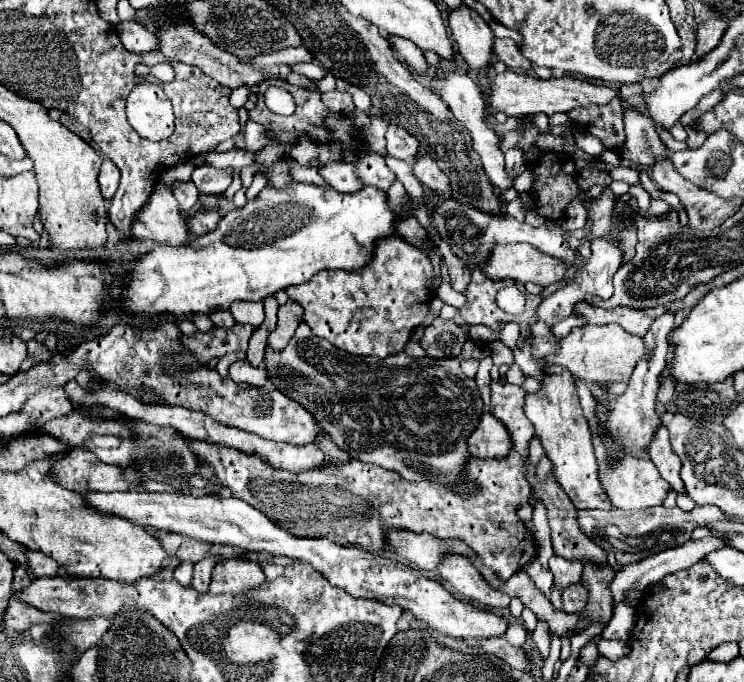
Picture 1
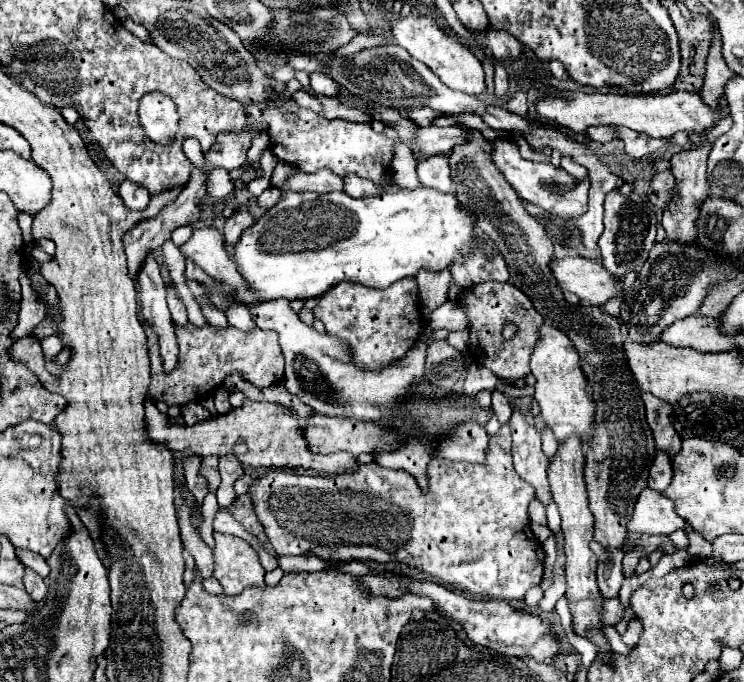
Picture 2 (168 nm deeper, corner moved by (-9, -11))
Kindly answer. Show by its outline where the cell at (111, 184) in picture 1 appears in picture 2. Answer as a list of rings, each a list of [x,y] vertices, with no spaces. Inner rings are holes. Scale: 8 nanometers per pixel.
[[[124,180],[118,188],[120,192],[120,198],[124,200],[124,204],[128,208],[134,208],[134,210],[144,210],[150,202],[150,194],[146,188],[140,188],[140,184],[136,182],[130,182],[130,180]]]

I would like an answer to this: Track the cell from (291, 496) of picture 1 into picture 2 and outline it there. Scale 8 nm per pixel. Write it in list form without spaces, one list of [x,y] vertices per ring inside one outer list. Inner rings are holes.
[[[508,424],[502,426],[498,430],[496,436],[490,438],[490,444],[486,448],[486,462],[484,464],[468,464],[468,462],[448,462],[442,458],[434,458],[432,464],[428,464],[428,480],[430,480],[430,488],[424,494],[416,482],[414,476],[408,476],[408,472],[400,472],[400,470],[390,470],[390,468],[380,468],[378,464],[362,464],[356,472],[350,474],[338,474],[338,476],[298,476],[292,472],[268,472],[262,474],[250,488],[252,492],[252,500],[258,512],[260,522],[264,524],[266,536],[270,538],[274,550],[284,556],[284,554],[318,554],[322,558],[332,558],[332,560],[374,560],[374,562],[406,562],[408,566],[414,566],[430,576],[434,576],[438,582],[442,580],[448,586],[454,586],[458,590],[464,590],[464,594],[468,598],[480,598],[480,600],[490,600],[490,598],[500,598],[500,600],[524,600],[526,590],[530,590],[532,586],[538,586],[542,580],[542,572],[544,572],[544,550],[542,544],[534,538],[532,530],[530,530],[530,518],[528,518],[528,504],[530,500],[536,496],[534,488],[524,482],[514,466],[512,466],[512,452],[510,452],[510,444],[512,444],[512,436],[510,436],[510,428]]]

